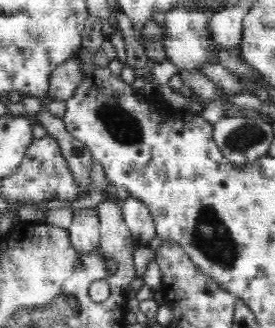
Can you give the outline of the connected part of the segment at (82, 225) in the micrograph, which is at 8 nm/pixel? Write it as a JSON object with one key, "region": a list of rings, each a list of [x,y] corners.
{"region":[[[96,207],[74,210],[74,217],[67,229],[71,244],[78,252],[90,253],[99,246],[99,223]]]}

